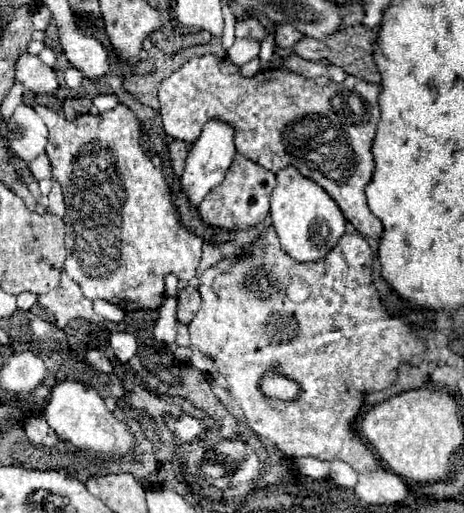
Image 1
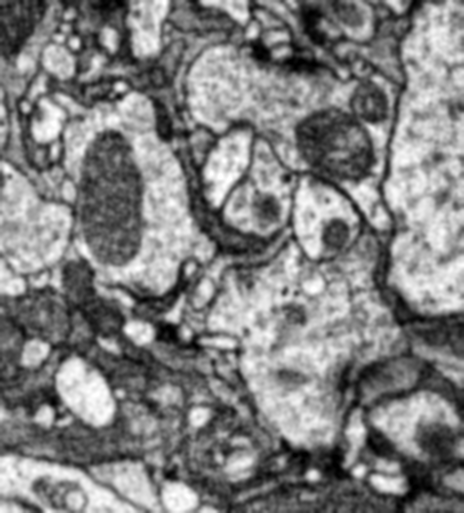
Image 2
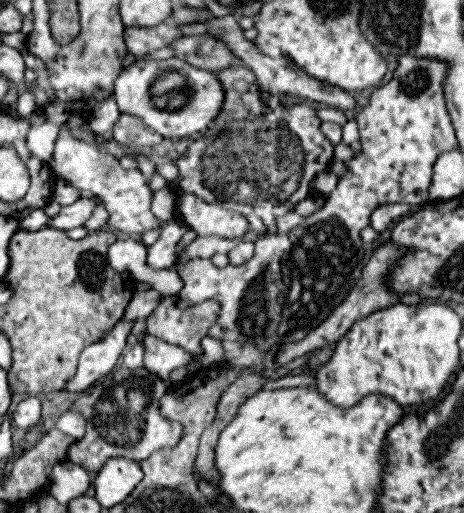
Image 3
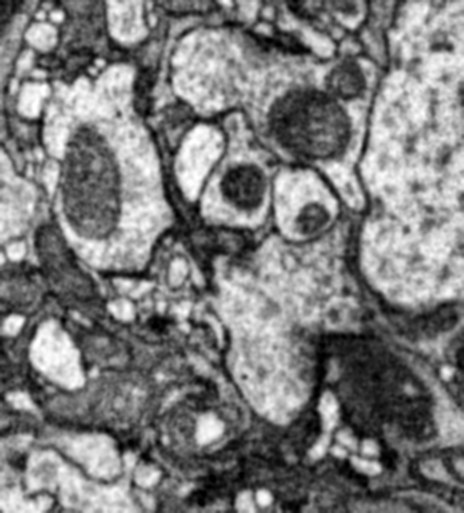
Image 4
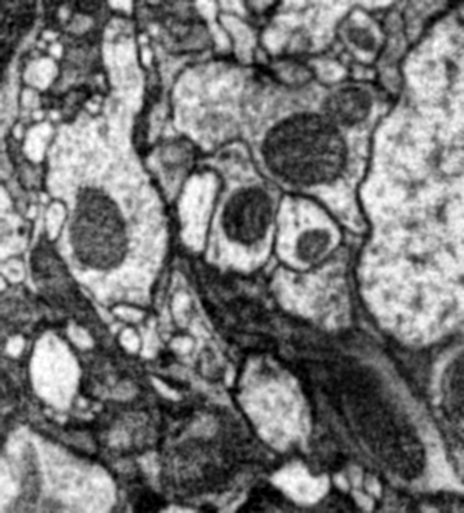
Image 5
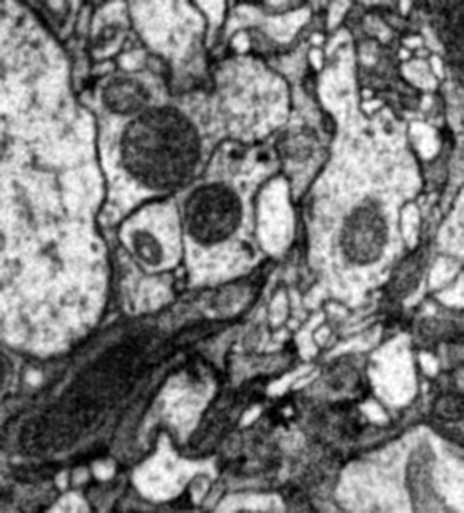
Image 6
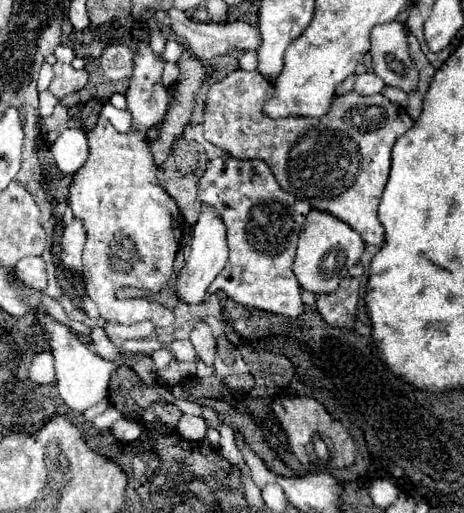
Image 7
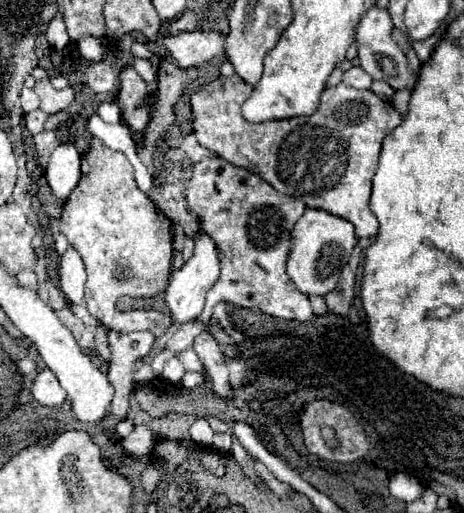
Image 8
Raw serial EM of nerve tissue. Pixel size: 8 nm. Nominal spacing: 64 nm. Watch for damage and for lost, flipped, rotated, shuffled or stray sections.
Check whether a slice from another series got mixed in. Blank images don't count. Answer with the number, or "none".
3

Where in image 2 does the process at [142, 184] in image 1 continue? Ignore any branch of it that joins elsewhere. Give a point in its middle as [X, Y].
[136, 223]

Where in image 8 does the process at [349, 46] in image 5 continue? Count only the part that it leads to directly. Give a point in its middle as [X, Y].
[378, 54]

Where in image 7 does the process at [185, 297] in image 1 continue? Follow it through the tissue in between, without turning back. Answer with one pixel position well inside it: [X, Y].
[202, 338]

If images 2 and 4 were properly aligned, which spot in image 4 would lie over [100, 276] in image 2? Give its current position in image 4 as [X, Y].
[77, 253]

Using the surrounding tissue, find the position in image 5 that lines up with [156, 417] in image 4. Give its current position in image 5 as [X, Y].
[158, 452]

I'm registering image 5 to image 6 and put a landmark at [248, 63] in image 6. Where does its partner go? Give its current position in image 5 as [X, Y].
[214, 67]

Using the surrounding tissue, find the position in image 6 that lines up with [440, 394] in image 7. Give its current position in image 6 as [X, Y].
[43, 374]

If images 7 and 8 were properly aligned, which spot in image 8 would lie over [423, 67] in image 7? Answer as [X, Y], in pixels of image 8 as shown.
[404, 57]

